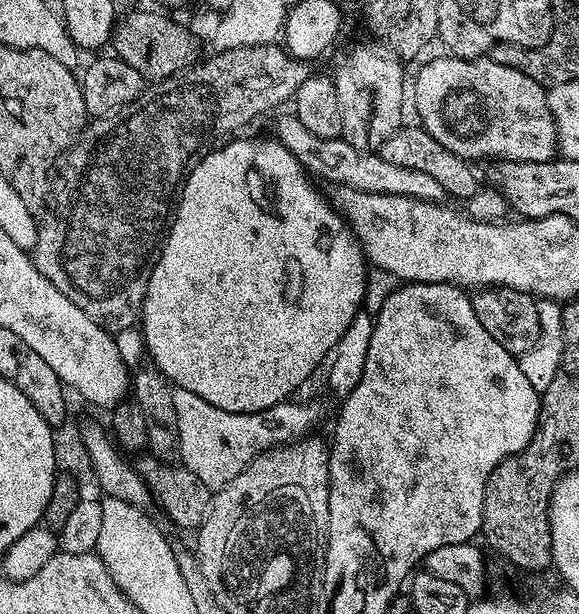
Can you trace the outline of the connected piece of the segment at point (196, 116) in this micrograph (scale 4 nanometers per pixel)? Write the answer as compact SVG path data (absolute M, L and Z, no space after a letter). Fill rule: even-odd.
M276 43L244 46L241 49L217 52L213 56L209 61L201 60L185 69L183 73L177 73L176 76L168 77L165 81L155 82L151 87L145 88L144 92L129 105L122 105L107 115L100 115L104 117L98 118L97 121L89 120L84 132L80 134L80 140L67 153L63 154L58 168L55 170L50 193L53 198L56 196L56 214L45 225L43 222L39 226L40 234L34 250L36 266L42 275L46 275L46 279L50 279L54 283L54 287L58 287L58 291L65 293L79 309L86 311L86 315L90 315L90 319L94 319L94 323L98 323L113 335L120 335L123 329L130 328L132 324L135 326L140 320L140 308L144 306L144 296L148 290L150 275L156 266L162 242L168 236L169 227L172 226L172 218L180 203L180 190L184 188L184 181L190 175L190 171L194 171L194 167L198 167L200 158L205 153L213 147L219 146L225 139L239 134L243 130L240 128L250 124L259 113L264 113L267 109L282 104L283 101L291 102L296 96L298 87L302 87L302 83L310 76L307 60L291 57Z

